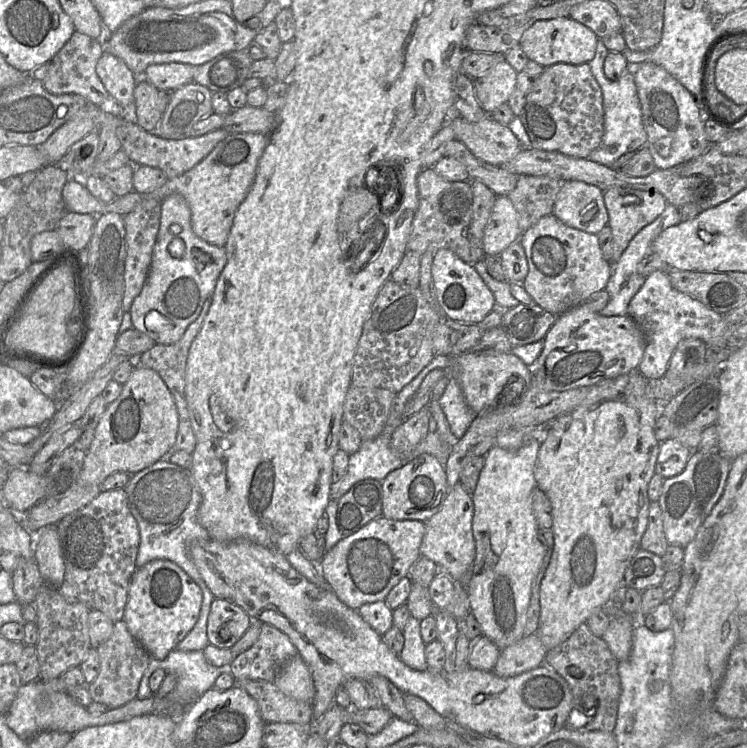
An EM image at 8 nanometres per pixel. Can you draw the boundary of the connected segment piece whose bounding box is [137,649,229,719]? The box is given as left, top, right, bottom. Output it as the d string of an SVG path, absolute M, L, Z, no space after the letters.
M174 649L163 660L151 658L140 681L137 693L138 699L146 699L153 695L149 688L149 678L157 669L163 669L166 673L173 674L177 678L177 683L173 691L167 698L161 698L168 699L170 703L174 704L172 713L166 714L173 716L175 719L178 719L187 708L199 700L205 692L210 690L219 675L224 672L229 672L228 667L215 667L209 664L205 659L203 651L181 651Z

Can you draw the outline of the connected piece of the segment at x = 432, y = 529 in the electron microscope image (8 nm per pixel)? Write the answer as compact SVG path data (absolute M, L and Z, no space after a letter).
M458 482L449 488L440 510L424 522L425 534L420 545L420 555L442 566L452 580L462 579L471 570L475 559L473 516L472 495L469 495Z

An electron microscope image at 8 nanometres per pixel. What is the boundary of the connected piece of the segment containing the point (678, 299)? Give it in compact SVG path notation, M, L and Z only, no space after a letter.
M668 269L656 270L646 277L643 286L629 302L627 315L637 323L646 338L645 350L638 371L648 379L664 376L675 348L683 339L700 339L709 350L728 347L724 346L726 325L723 315L676 290L670 282Z

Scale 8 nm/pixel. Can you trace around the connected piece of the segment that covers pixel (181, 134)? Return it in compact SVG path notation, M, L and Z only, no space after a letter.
M190 82L173 91L160 123L152 133L170 140L187 138L186 132L212 113L211 91L203 85Z

